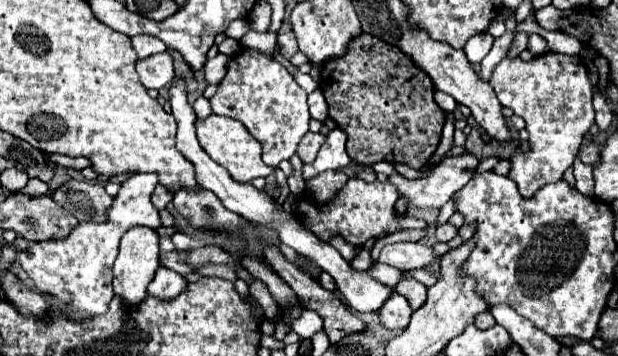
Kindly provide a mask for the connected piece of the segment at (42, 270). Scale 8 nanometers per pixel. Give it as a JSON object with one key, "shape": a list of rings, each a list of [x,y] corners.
{"shape":[[[134,173],[124,183],[120,183],[120,191],[114,197],[112,205],[106,211],[106,221],[84,221],[78,223],[70,237],[38,241],[20,253],[20,265],[34,281],[36,289],[42,295],[48,295],[60,307],[68,307],[72,311],[84,311],[86,317],[104,315],[114,297],[112,293],[112,265],[118,255],[118,243],[122,235],[132,227],[160,227],[158,209],[152,205],[150,197],[154,187],[158,185],[158,177],[154,173]]]}

